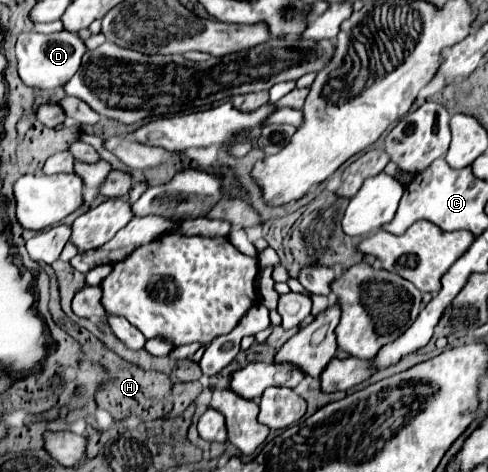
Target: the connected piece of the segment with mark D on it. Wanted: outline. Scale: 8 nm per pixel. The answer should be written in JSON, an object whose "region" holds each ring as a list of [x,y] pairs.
{"region":[[[59,31],[51,35],[41,33],[21,33],[17,39],[17,61],[19,61],[19,77],[25,85],[35,89],[55,89],[65,85],[81,67],[81,57],[85,55],[87,45],[85,41],[73,31]]]}

